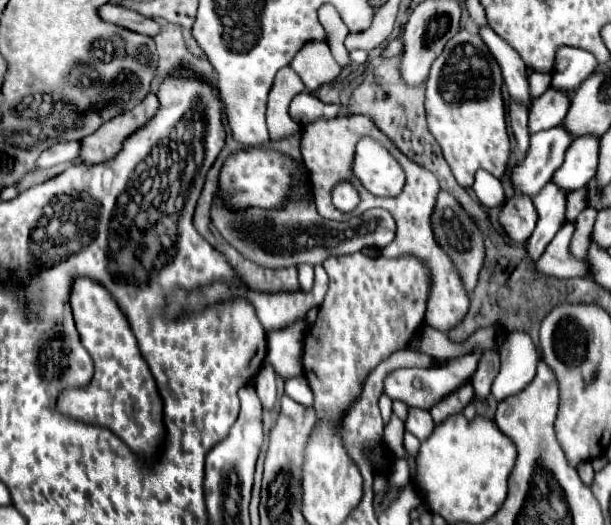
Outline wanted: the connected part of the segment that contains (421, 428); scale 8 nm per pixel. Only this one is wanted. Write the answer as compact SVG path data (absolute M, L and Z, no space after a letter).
M409 408L405 430L415 434L419 440L425 440L433 432L433 426L435 426L435 422L429 412L425 412L421 408Z

